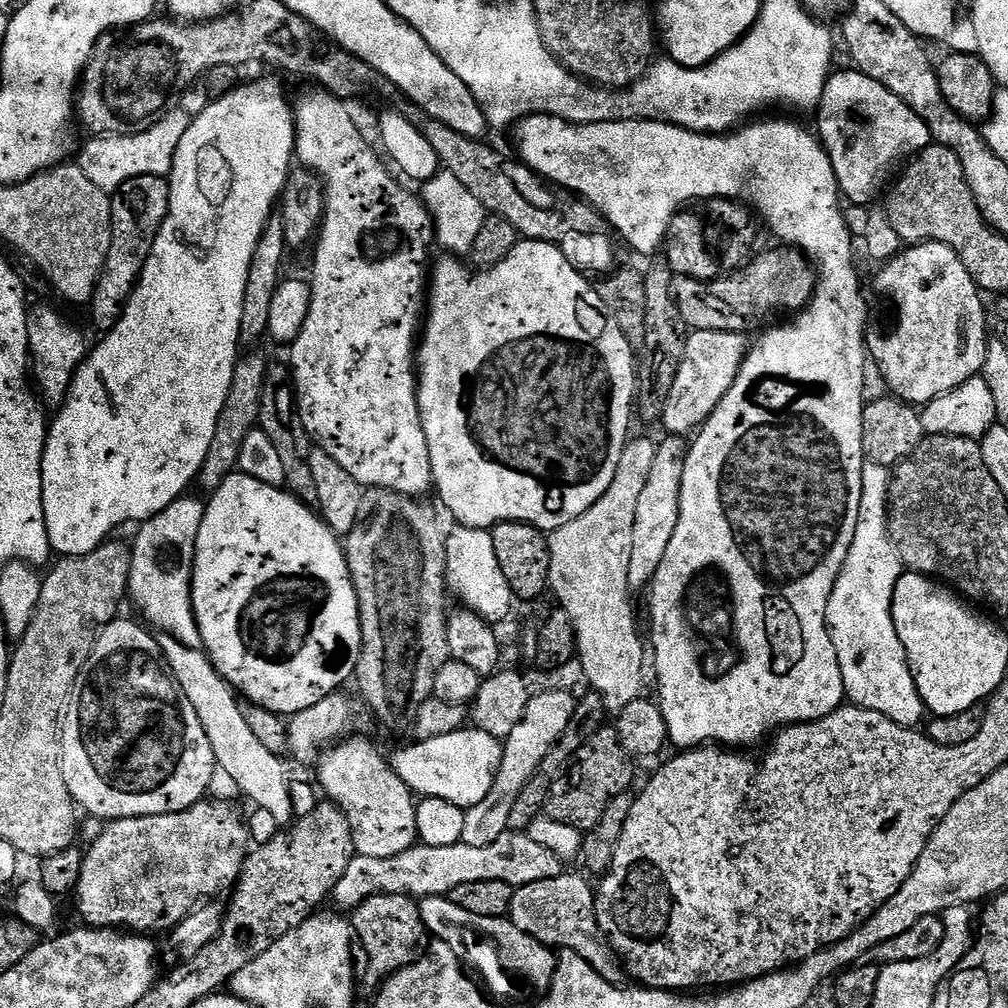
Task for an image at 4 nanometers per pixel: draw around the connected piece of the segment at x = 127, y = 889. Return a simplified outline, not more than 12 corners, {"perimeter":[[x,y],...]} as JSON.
{"perimeter":[[232,802],[105,823],[90,928],[172,930],[250,851]]}

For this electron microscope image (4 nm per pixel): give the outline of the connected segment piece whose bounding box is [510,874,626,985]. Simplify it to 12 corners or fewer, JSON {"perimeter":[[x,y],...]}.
{"perimeter":[[561,874],[517,887],[510,918],[586,958],[606,982],[624,966],[596,921],[593,885]]}

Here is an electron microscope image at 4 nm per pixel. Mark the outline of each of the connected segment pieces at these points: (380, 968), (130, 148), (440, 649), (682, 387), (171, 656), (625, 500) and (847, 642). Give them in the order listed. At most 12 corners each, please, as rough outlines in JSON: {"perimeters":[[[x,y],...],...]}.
{"perimeters":[[[404,893],[351,909],[363,987],[412,964],[425,943],[420,905]],[[177,106],[137,136],[98,136],[78,166],[98,190],[172,175],[190,117]],[[365,491],[343,537],[359,699],[411,729],[450,659],[445,533]],[[692,332],[670,389],[665,433],[695,433],[734,386],[750,344]],[[159,637],[219,768],[293,823],[284,760],[242,718],[208,653]],[[657,441],[548,536],[548,587],[609,713],[641,699],[630,558]],[[865,463],[828,599],[845,697],[926,716],[892,617],[889,468]]]}

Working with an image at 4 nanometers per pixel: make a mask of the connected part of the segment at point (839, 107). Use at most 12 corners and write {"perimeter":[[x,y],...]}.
{"perimeter":[[829,75],[814,128],[841,197],[889,187],[933,143],[882,82]]}

